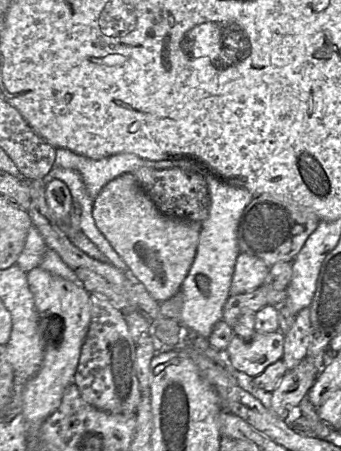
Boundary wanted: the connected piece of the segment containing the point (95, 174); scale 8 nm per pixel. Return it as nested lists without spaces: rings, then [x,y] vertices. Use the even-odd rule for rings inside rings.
[[[56,148],[54,166],[72,169],[80,173],[88,194],[94,200],[106,184],[124,173],[131,173],[140,167],[173,168],[150,165],[149,163],[151,160],[134,153],[119,153],[103,159],[91,159],[66,148]]]

